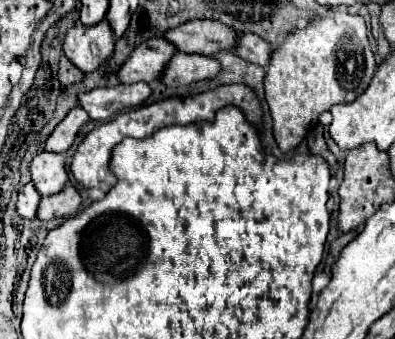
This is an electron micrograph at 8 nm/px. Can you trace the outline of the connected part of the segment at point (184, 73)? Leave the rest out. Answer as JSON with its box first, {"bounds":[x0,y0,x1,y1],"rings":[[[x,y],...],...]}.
{"bounds":[161,52,221,86],"rings":[[[177,52],[165,68],[161,82],[165,82],[167,86],[185,86],[199,80],[213,80],[219,72],[221,64],[211,56]]]}

